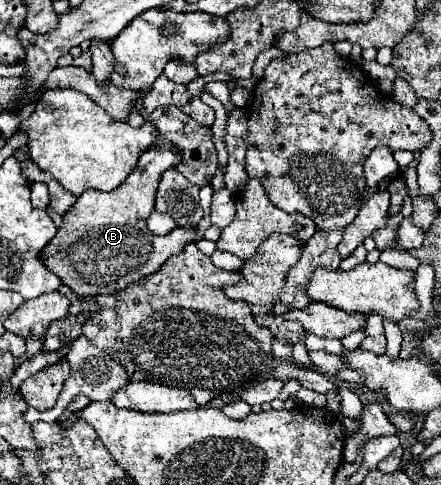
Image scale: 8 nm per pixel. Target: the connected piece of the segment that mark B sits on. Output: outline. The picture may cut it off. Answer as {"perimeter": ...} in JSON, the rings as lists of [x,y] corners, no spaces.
{"perimeter":[[[168,146],[148,148],[130,176],[112,192],[86,190],[64,214],[62,226],[50,244],[40,252],[44,266],[54,272],[78,298],[116,294],[130,282],[154,274],[170,256],[180,254],[185,245],[195,242],[196,229],[178,226],[166,236],[156,236],[146,228],[146,216],[154,210],[154,196],[160,172],[174,168],[176,150]]]}

